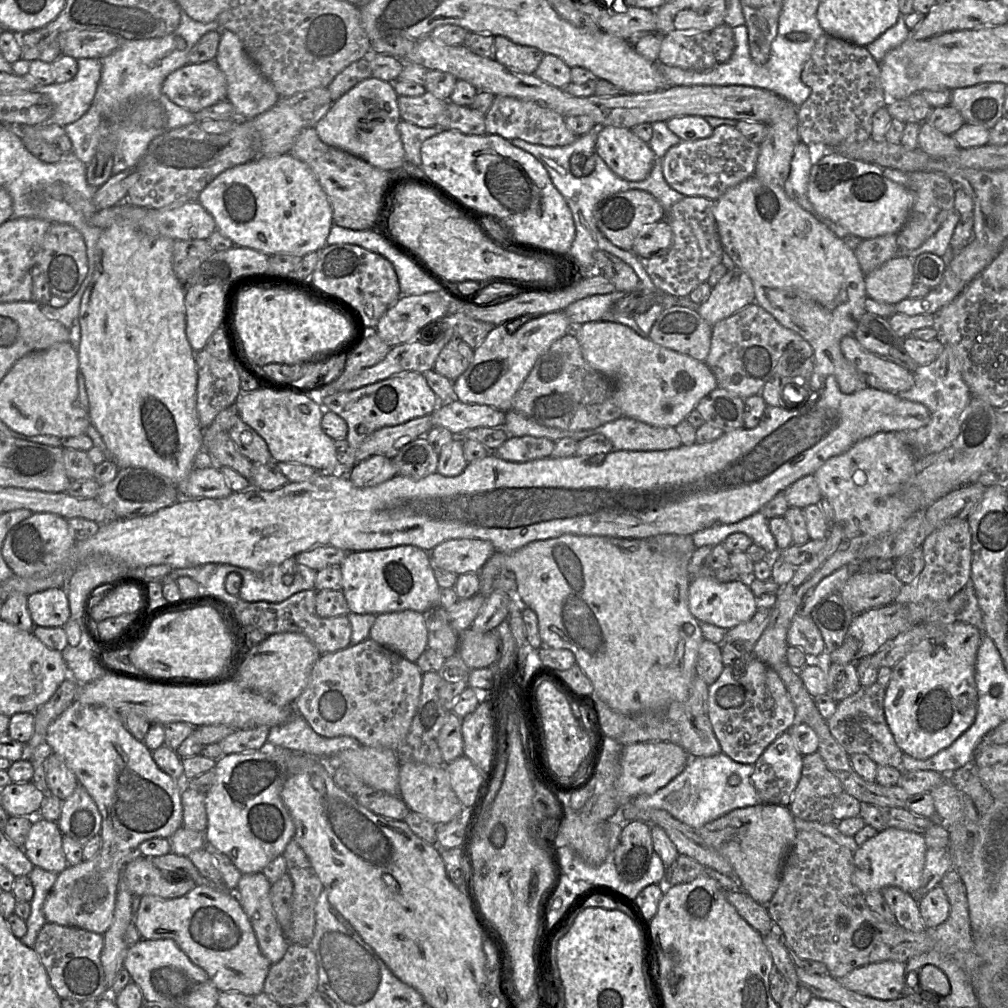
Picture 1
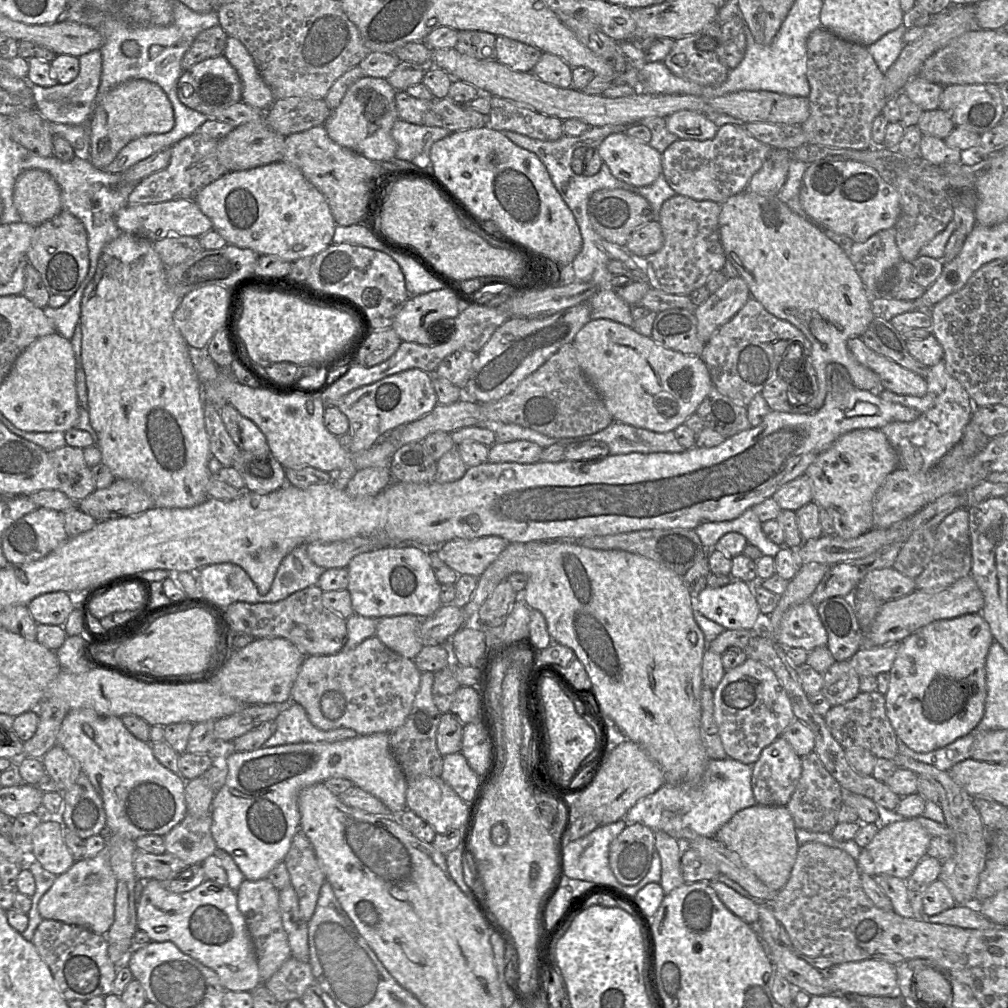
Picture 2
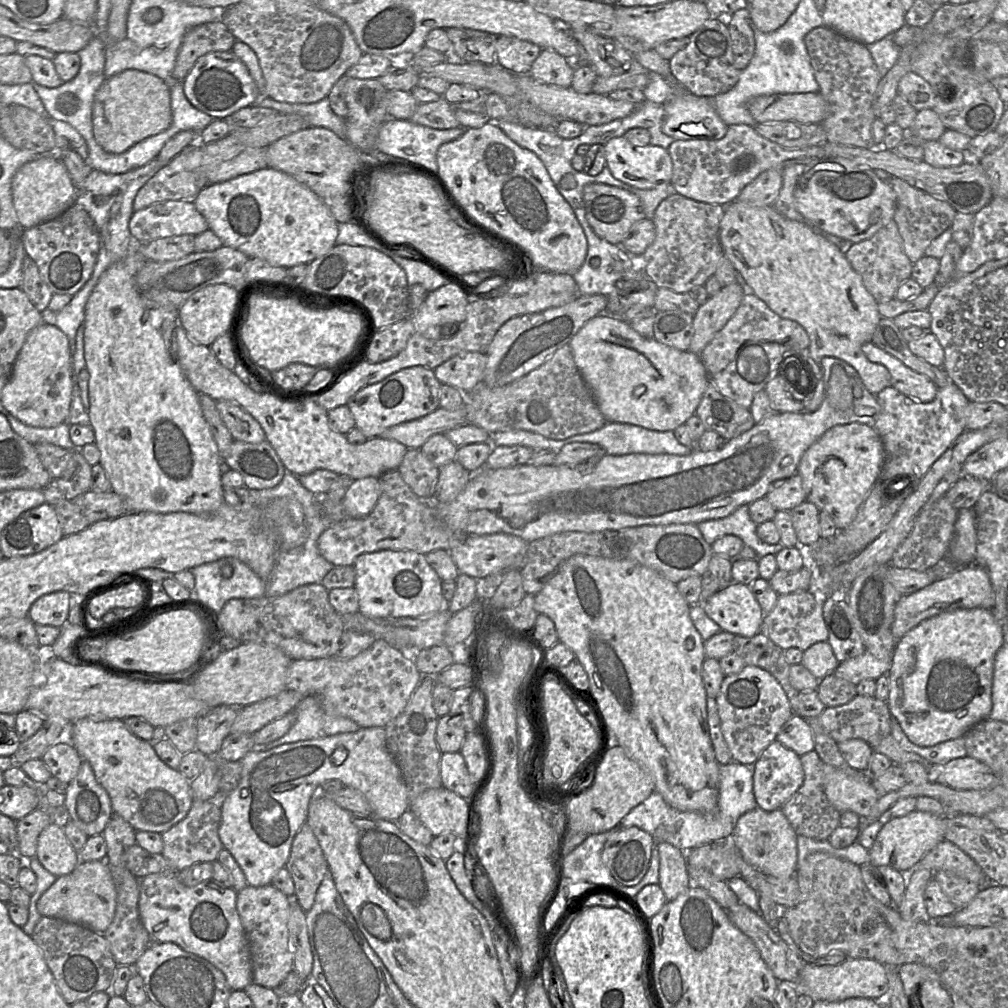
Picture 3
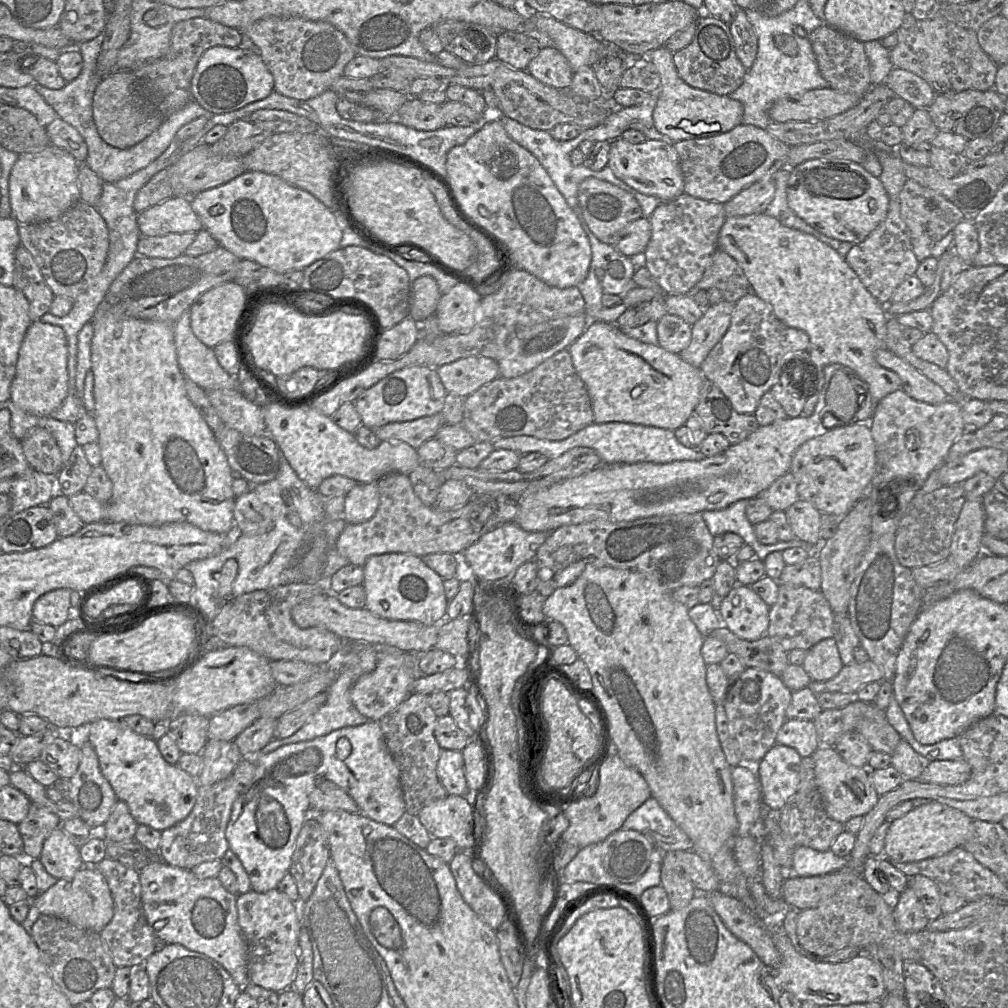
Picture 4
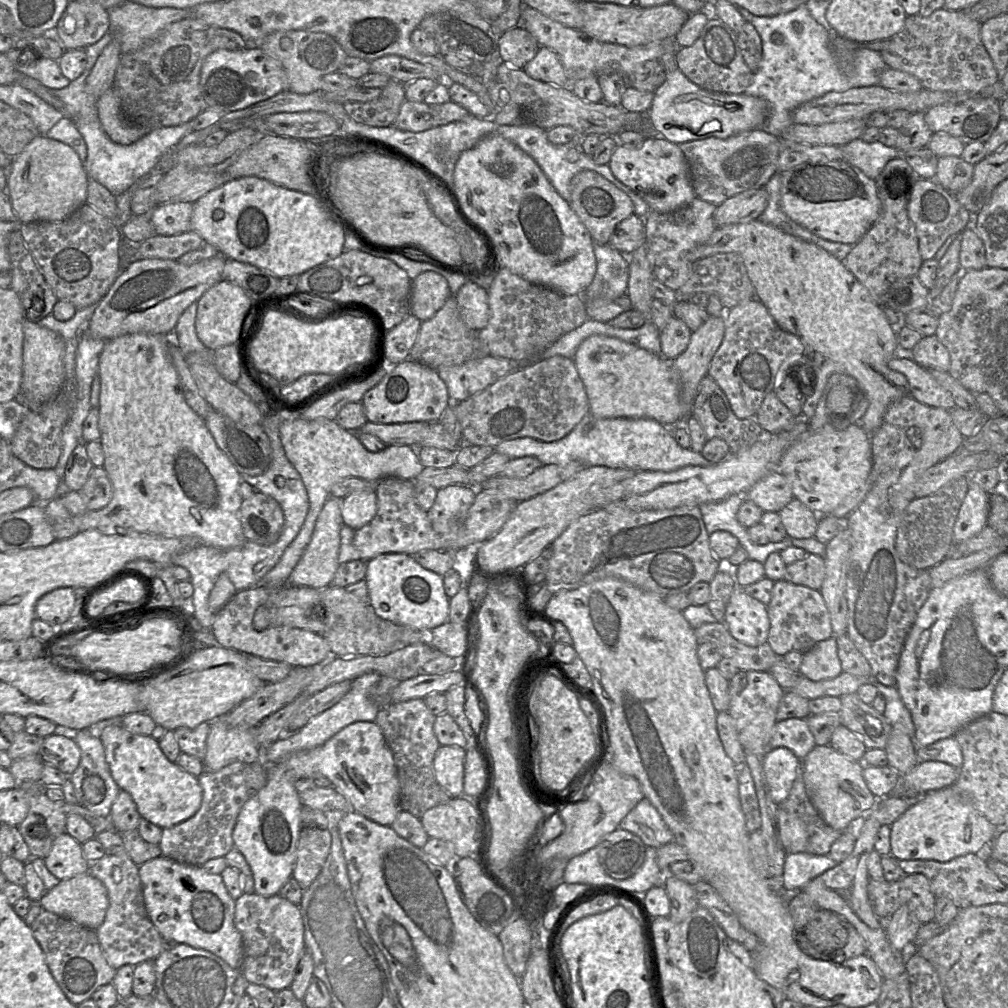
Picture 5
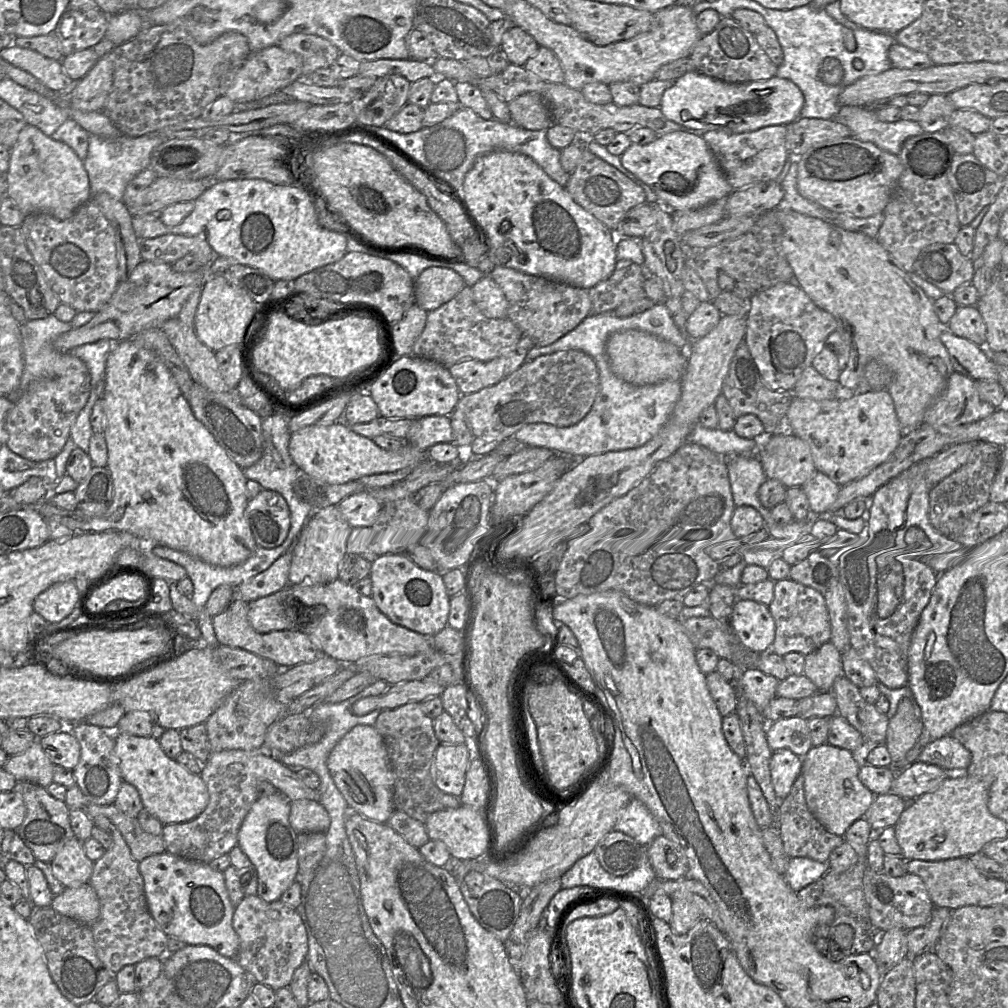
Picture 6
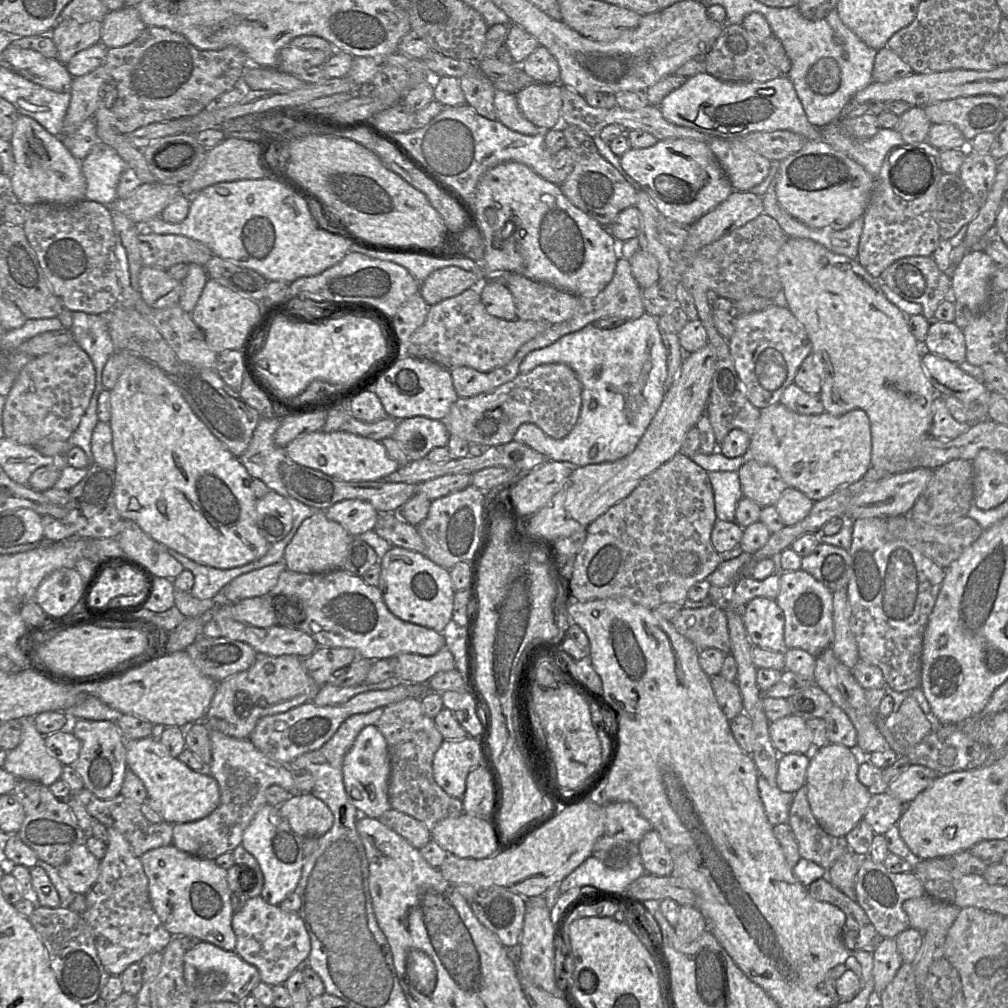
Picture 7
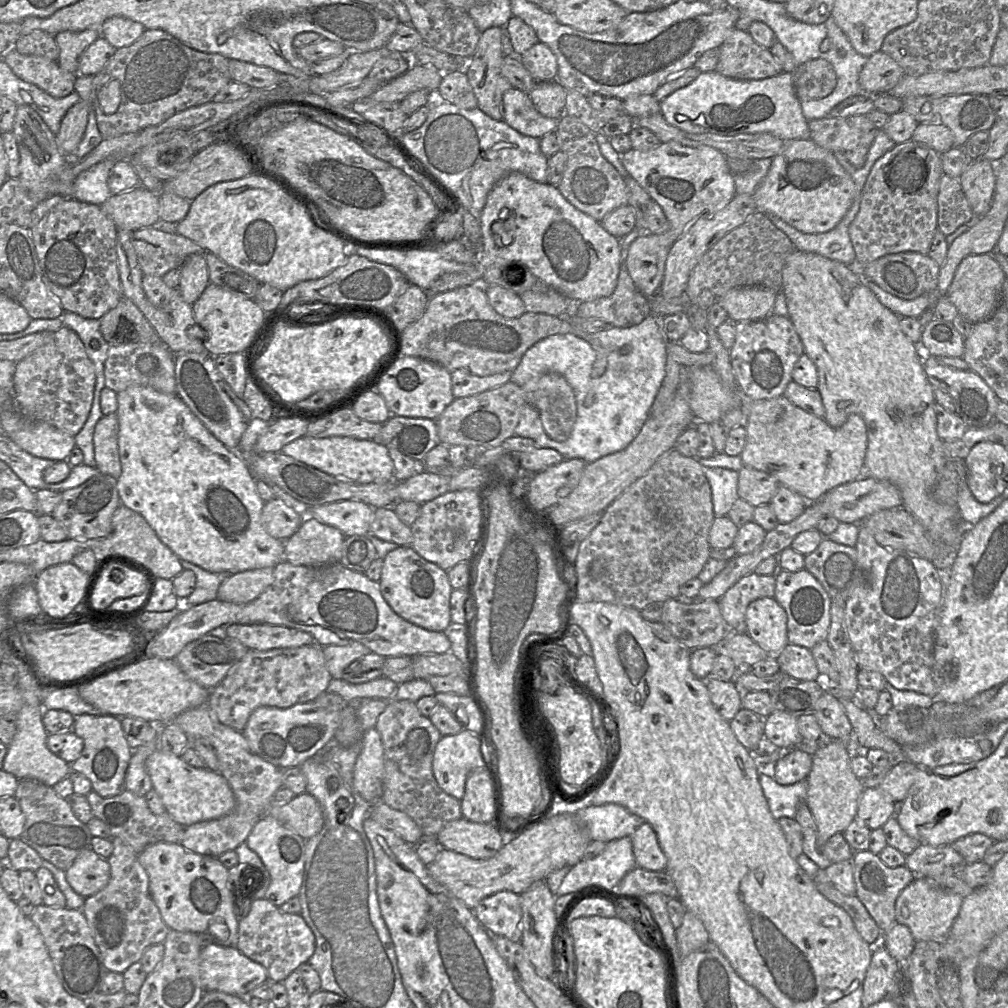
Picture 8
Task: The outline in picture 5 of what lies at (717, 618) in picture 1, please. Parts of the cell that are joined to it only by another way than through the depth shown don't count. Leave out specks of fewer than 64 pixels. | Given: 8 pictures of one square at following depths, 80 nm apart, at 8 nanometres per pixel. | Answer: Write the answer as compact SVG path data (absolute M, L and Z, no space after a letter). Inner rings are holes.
M736 587L726 606L724 623L731 635L748 646L767 642L770 621L767 606Z

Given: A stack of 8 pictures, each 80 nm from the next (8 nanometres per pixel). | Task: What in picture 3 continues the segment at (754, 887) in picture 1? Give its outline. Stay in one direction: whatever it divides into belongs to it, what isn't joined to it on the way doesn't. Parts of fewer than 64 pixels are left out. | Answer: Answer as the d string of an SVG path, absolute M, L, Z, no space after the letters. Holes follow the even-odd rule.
M759 807L740 816L731 835L748 865L776 879L795 877L797 836L782 809L765 811Z

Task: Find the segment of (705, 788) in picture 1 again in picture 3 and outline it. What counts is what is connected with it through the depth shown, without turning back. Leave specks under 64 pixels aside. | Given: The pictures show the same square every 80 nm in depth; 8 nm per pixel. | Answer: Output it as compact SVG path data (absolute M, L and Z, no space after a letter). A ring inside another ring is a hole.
M733 761L720 765L718 803L713 814L678 811L654 791L646 800L634 807L620 824L623 828L636 826L648 832L655 843L667 842L682 851L690 851L731 836L739 817L757 807L753 792L753 766Z

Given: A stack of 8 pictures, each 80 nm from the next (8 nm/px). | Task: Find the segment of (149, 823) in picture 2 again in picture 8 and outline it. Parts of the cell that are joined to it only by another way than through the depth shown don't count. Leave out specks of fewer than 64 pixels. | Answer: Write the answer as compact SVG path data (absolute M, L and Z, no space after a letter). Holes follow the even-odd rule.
M157 749L146 759L145 768L152 782L152 789L160 796L165 811L184 827L221 818L235 807L233 791L227 779L219 772L206 767L193 767L180 756L165 753L161 749Z

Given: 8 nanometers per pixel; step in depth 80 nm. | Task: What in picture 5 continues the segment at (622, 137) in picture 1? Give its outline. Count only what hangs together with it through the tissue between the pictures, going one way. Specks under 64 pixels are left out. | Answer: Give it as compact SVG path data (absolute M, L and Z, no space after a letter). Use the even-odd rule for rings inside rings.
M665 137L645 138L643 144L637 148L618 144L608 165L620 182L648 204L650 211L672 212L697 197L683 151L678 144Z

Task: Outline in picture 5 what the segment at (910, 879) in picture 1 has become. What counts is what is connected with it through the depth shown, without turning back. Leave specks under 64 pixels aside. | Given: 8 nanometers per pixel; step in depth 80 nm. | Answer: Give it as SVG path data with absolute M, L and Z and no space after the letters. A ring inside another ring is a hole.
M951 786L932 791L921 796L918 803L908 808L890 826L891 854L897 860L934 860L947 862L966 854L982 854L993 841L999 828L991 824L987 818L977 811L969 802L962 799Z

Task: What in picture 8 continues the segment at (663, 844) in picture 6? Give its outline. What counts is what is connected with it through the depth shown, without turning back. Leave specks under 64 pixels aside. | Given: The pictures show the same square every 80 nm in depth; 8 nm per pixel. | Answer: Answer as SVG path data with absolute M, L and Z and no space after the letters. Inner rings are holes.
M644 822L630 836L636 866L650 871L662 871L667 858L660 848L657 835L648 822Z

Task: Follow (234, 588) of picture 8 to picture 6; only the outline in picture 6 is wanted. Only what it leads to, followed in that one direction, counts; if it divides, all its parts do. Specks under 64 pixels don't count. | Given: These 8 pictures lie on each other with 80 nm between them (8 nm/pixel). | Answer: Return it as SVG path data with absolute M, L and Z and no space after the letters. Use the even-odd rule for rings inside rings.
M297 537L287 551L282 554L268 569L246 580L235 588L235 598L252 602L258 598L269 596L289 584L289 571L292 553L297 545Z

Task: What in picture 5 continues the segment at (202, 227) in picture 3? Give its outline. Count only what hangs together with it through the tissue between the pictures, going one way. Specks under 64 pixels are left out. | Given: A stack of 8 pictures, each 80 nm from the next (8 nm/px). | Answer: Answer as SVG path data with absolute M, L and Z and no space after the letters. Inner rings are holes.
M173 202L157 205L149 216L157 235L172 236L191 230L193 211L191 202Z

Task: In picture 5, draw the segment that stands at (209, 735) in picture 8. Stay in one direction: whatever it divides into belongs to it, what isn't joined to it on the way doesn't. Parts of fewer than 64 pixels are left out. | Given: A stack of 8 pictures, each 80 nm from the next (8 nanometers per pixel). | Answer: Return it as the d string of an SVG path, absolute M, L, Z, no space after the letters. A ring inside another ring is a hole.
M235 761L217 772L203 771L198 777L202 787L200 809L191 818L169 828L162 829L159 842L161 856L168 859L202 866L205 862L225 855L234 847L232 832L242 806L250 798L243 776L247 764ZM300 779L295 788L304 807L322 812L351 810L346 798L334 787L320 788L311 779Z

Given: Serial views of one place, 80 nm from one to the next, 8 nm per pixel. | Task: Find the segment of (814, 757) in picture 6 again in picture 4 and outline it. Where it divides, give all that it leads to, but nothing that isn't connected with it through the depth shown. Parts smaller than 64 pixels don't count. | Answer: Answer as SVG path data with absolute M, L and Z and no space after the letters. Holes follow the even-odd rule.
M819 746L812 754L816 784L828 816L842 824L856 816L865 816L877 804L879 795L869 780L868 769L848 764L831 746Z

